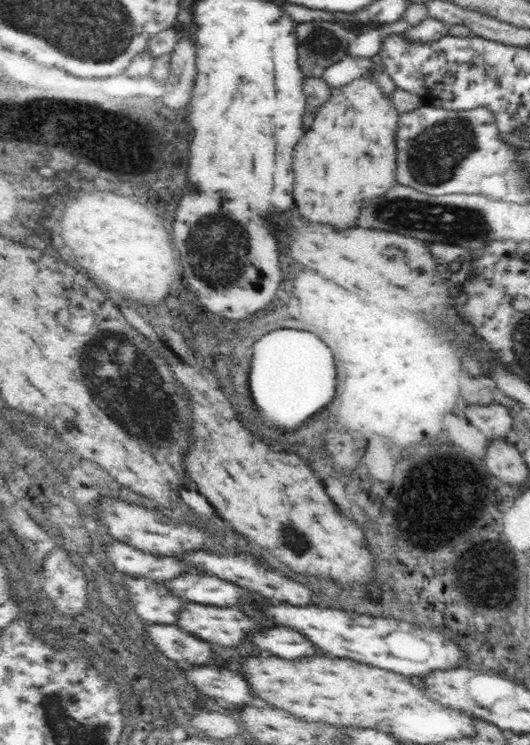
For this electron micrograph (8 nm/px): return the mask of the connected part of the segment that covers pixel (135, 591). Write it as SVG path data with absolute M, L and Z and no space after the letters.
M124 576L124 584L126 590L130 590L130 598L134 598L134 610L138 610L142 618L148 622L176 622L176 614L182 602L160 582L154 582L150 578Z

